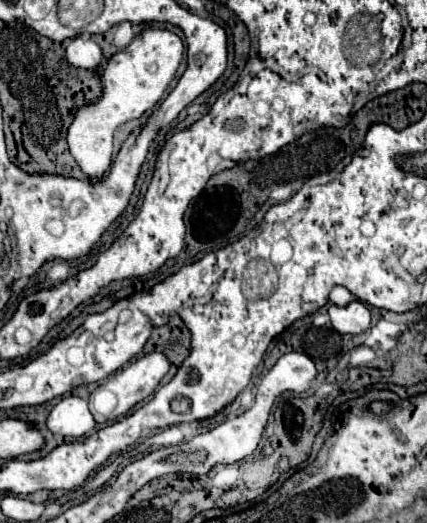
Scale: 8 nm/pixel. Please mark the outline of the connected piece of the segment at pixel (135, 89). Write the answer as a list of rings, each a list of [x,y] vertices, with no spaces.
[[[159,27],[145,29],[137,39],[129,43],[125,51],[113,55],[107,61],[103,69],[105,91],[101,103],[93,103],[93,107],[77,111],[77,119],[71,123],[67,135],[69,151],[89,179],[101,179],[109,171],[113,157],[113,131],[127,121],[139,119],[159,103],[161,95],[177,73],[183,51],[185,47],[181,37],[165,27]]]

